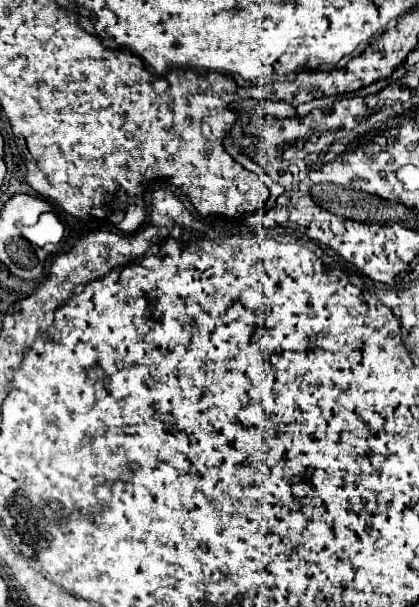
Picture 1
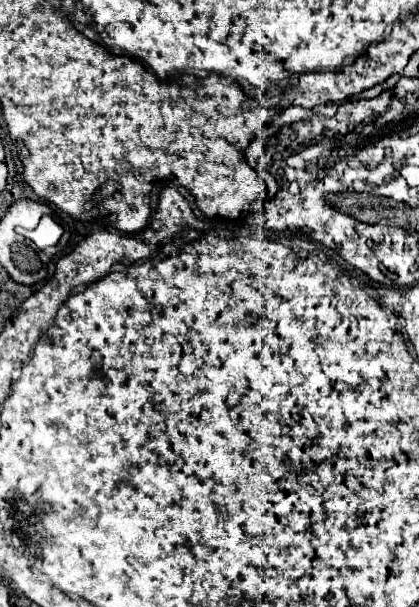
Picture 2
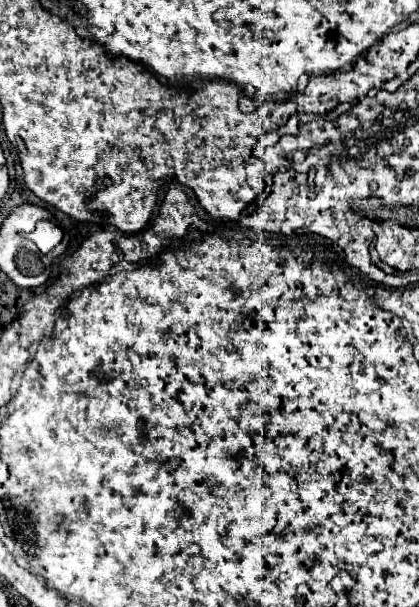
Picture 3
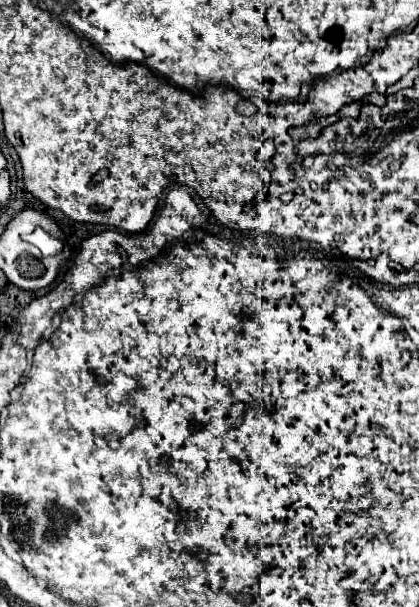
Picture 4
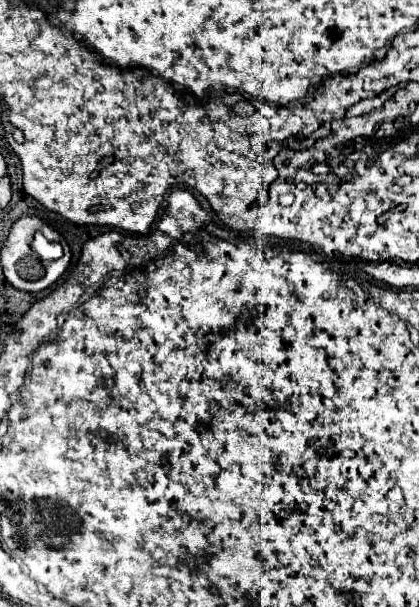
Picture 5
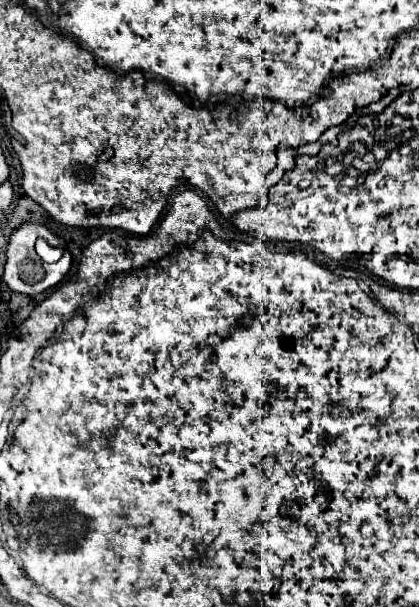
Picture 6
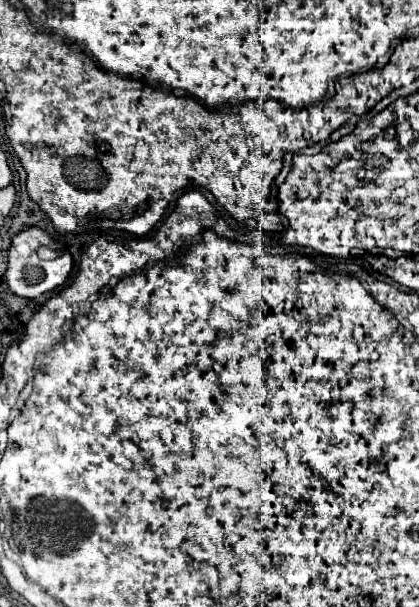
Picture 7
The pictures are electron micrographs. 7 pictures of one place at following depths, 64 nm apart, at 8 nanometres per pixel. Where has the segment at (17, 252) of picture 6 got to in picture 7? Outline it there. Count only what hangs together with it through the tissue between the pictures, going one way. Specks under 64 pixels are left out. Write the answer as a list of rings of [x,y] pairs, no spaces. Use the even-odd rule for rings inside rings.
[[[28,228],[24,232],[20,232],[18,236],[14,236],[12,240],[12,246],[8,250],[8,270],[6,270],[6,282],[10,286],[10,290],[16,294],[16,296],[22,296],[22,298],[28,298],[28,300],[36,300],[40,298],[42,294],[46,292],[52,292],[56,290],[58,286],[62,286],[68,276],[70,276],[70,270],[72,270],[72,256],[68,250],[62,250],[62,256],[60,258],[54,258],[54,260],[42,260],[38,258],[38,248],[40,246],[48,246],[52,250],[58,250],[60,244],[54,242],[44,230],[40,228]]]

